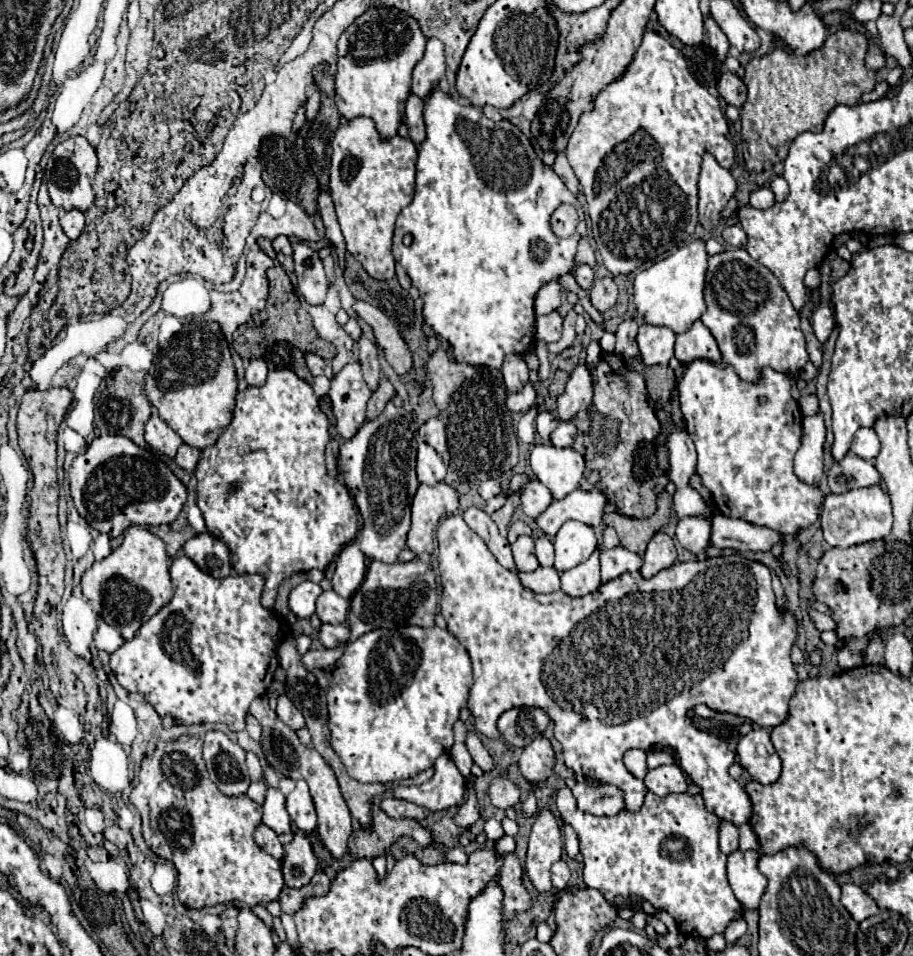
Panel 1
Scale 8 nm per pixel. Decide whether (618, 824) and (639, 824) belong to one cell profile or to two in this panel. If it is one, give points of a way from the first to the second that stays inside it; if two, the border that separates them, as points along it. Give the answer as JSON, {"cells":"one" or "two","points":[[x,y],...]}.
{"cells":"one","points":[[628,822]]}

